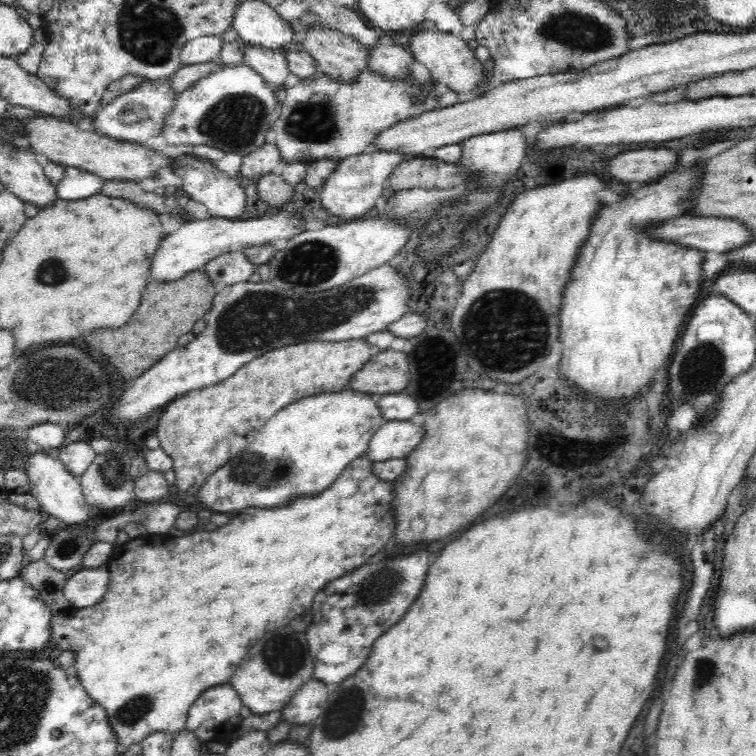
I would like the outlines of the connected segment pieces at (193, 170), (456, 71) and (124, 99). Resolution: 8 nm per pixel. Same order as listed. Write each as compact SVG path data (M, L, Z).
M194 153L179 154L178 158L172 160L172 169L174 169L173 173L182 180L181 188L188 192L189 198L204 204L210 216L222 219L240 218L240 214L244 212L246 196L244 189L240 188L239 180L222 172L212 160L202 158Z
M423 25L418 32L408 36L407 49L413 60L418 60L426 66L431 78L437 80L440 86L458 92L463 98L474 96L473 90L482 78L483 64L474 57L472 44L465 43L450 33L436 31L431 25Z
M171 77L164 78L159 84L152 80L142 80L132 91L112 99L105 107L100 107L93 116L93 126L99 135L117 141L146 143L150 137L161 135L166 116L176 104L178 95L171 92Z

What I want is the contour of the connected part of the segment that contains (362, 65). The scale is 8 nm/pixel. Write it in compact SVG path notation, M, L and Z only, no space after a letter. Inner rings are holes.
M310 24L301 44L314 58L317 70L338 82L354 82L358 72L368 69L368 47L329 26Z

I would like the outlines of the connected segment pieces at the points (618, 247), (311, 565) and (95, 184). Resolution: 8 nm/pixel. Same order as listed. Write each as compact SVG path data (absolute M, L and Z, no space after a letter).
M688 166L680 174L668 173L650 186L632 192L624 202L604 206L594 216L589 235L578 252L564 289L559 319L560 338L564 344L560 372L566 380L582 388L584 394L612 402L626 402L624 398L632 398L642 392L642 388L648 388L658 368L670 360L676 334L686 318L684 314L692 310L700 290L696 278L700 276L704 256L698 249L682 247L682 244L650 240L646 226L682 216L682 200L686 200L688 192L698 184L698 176L700 172L694 166Z
M364 453L357 459L352 460L350 464L340 473L340 476L322 492L310 494L310 500L294 500L294 504L284 503L280 508L272 507L268 510L254 510L254 507L246 507L242 511L235 511L229 514L228 524L212 529L212 532L189 532L190 536L182 534L170 534L167 536L159 534L149 534L148 532L140 537L134 537L119 547L115 547L110 558L107 560L107 568L110 571L108 590L102 597L102 602L96 606L90 606L87 609L76 609L69 607L56 613L50 620L50 632L54 628L52 638L56 640L60 650L73 650L76 654L76 662L73 672L77 675L79 682L103 710L107 712L111 730L117 736L120 754L130 744L141 742L146 736L154 732L172 732L177 734L184 729L188 710L192 703L208 688L218 684L228 683L236 668L242 664L246 658L248 650L254 646L256 640L260 640L266 632L278 626L290 624L290 620L298 618L304 614L304 610L310 608L316 592L332 582L334 578L346 574L352 568L358 568L366 560L370 560L384 544L394 536L394 520L390 520L388 512L393 508L386 508L386 504L393 504L394 483L393 481L380 480L374 476L372 465L374 461L370 455Z
M65 167L62 180L56 184L56 200L82 200L101 192L105 180L76 167Z

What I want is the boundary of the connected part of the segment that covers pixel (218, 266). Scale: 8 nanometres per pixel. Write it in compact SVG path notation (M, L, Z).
M243 251L222 253L220 256L214 257L204 264L204 271L214 285L214 289L217 292L221 292L222 289L230 287L231 285L248 282L252 273L256 271L256 266L252 264Z

